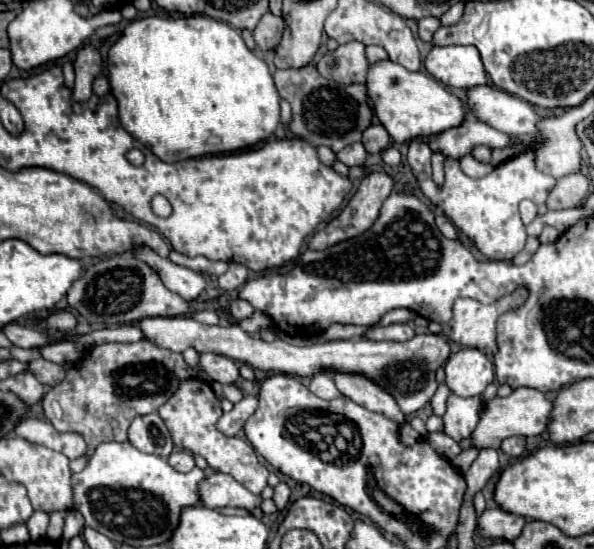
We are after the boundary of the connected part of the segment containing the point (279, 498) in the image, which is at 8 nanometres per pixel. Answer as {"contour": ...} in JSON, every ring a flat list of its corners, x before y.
{"contour":[[286,483,274,487,274,503,278,509,284,509,288,505,288,499,290,499,290,487]]}

